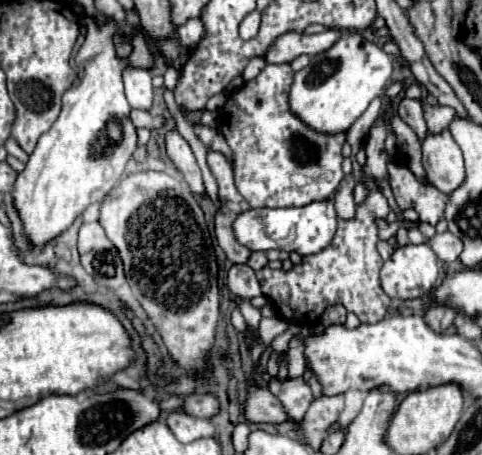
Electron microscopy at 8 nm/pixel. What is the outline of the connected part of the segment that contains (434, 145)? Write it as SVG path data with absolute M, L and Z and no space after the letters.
M449 130L427 136L423 142L423 168L427 180L441 192L451 194L465 180L465 164L461 148L451 138Z

